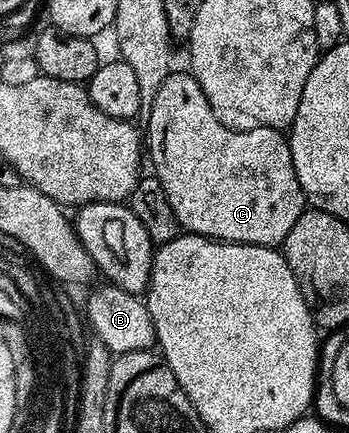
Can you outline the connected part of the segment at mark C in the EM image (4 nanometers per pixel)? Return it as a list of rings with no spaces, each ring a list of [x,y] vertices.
[[[171,72],[170,76],[160,83],[160,91],[156,91],[156,99],[152,99],[152,107],[148,111],[150,117],[144,125],[144,137],[148,142],[148,161],[154,164],[153,176],[157,177],[160,187],[164,187],[164,195],[168,195],[168,203],[172,203],[172,211],[176,211],[179,226],[187,233],[194,233],[197,237],[209,237],[212,241],[228,241],[236,245],[268,245],[281,246],[282,240],[292,231],[296,219],[300,219],[302,210],[307,208],[308,202],[304,191],[300,187],[300,179],[296,179],[296,167],[292,163],[292,151],[285,132],[272,127],[256,127],[255,129],[232,130],[221,125],[200,87],[200,83],[189,72]]]

